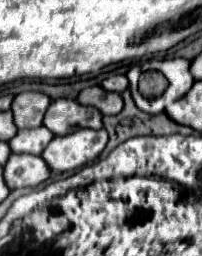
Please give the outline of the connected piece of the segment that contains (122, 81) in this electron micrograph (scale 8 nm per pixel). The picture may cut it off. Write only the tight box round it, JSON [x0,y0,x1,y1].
[102,75,128,93]

